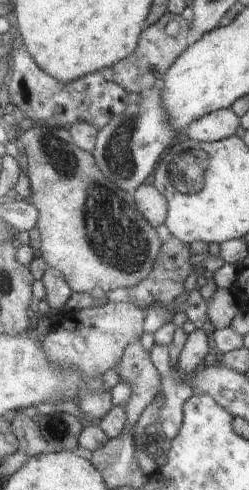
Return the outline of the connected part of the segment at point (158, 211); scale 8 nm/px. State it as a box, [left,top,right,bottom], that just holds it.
[134,183,168,228]

